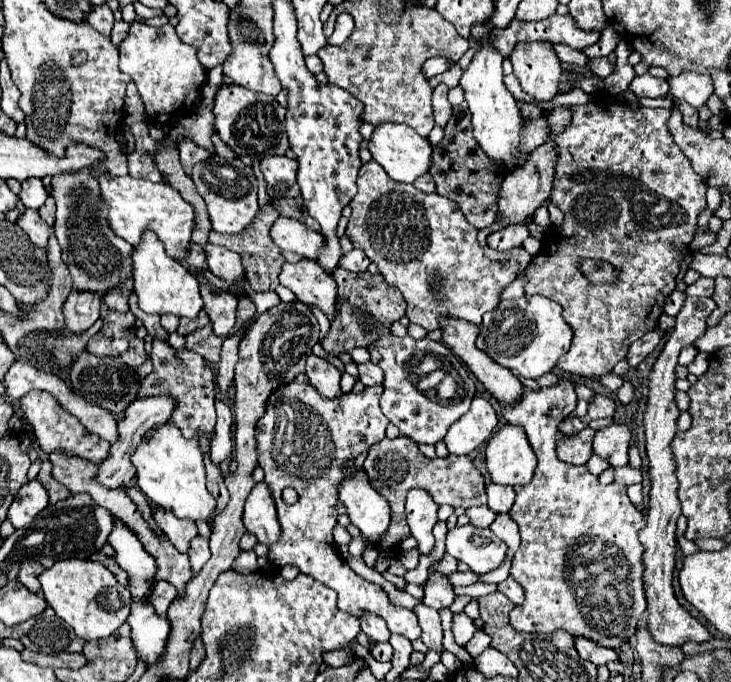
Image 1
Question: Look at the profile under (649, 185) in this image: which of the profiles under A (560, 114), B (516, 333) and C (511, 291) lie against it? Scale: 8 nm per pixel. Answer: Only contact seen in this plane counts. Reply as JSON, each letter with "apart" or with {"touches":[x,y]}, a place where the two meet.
{"A":{"touches":[568,123]},"B":{"touches":[562,317]},"C":{"touches":[525,281]}}

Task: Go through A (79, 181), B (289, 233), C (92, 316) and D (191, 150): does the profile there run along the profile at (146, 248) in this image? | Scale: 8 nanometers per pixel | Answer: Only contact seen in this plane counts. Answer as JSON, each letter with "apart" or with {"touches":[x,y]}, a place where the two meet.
{"A":{"touches":[131,262]},"B":"apart","C":"apart","D":"apart"}

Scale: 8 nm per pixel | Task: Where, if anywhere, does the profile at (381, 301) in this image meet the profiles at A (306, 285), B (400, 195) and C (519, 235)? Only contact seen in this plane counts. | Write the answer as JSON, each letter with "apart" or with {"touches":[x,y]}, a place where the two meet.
{"A":{"touches":[337,296]},"B":{"touches":[396,289]},"C":"apart"}

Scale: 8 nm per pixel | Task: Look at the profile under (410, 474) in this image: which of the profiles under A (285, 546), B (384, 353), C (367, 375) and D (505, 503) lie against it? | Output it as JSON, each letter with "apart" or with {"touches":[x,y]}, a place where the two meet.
{"A":{"touches":[376,442]},"B":{"touches":[410,439]},"C":"apart","D":{"touches":[486,495]}}

